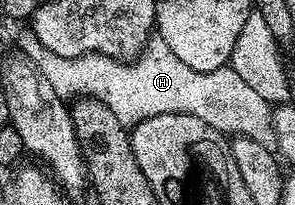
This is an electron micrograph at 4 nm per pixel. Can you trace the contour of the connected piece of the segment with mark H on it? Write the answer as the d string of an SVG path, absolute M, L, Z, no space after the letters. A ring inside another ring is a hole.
M25 28L17 42L20 53L39 68L59 97L66 100L79 97L97 99L111 108L115 118L127 128L161 113L187 114L204 120L226 135L256 140L267 152L279 152L272 105L259 92L248 87L233 66L195 72L160 36L150 37L139 57L131 61L102 54L58 56L50 49L42 48L31 28Z

